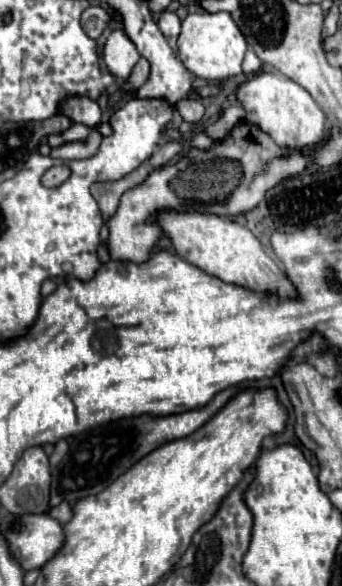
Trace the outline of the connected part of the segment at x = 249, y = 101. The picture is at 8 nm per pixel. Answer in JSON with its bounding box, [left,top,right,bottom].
[236,71,326,147]

